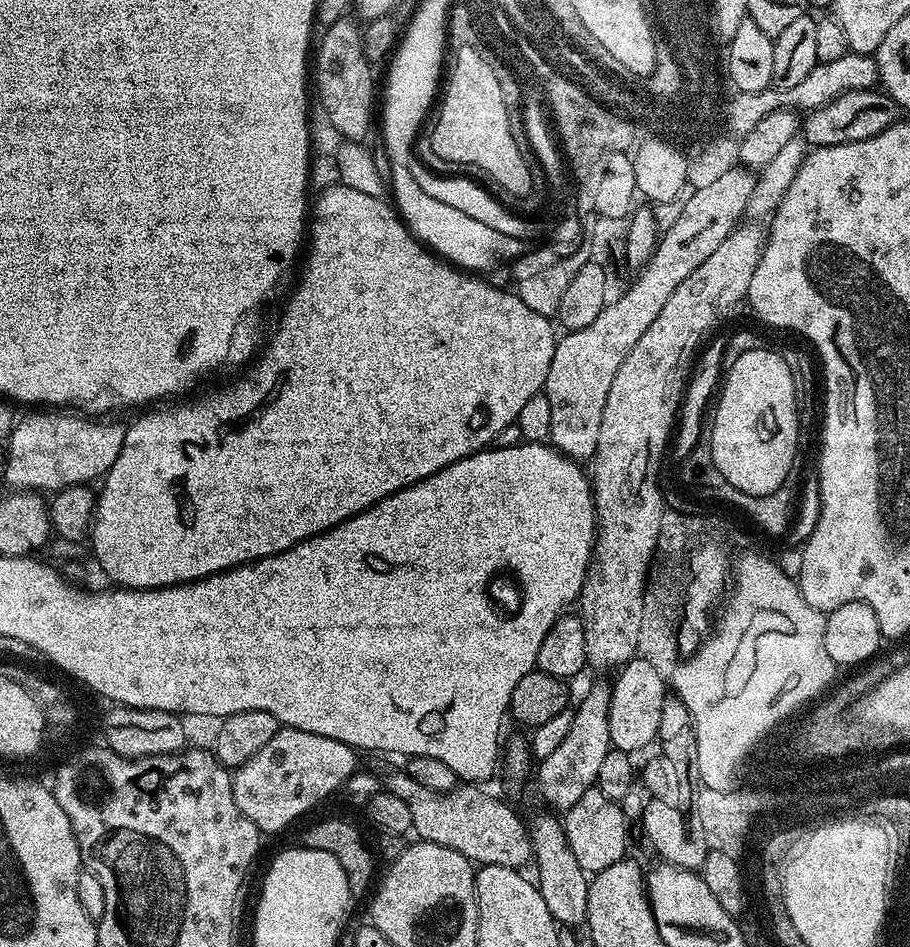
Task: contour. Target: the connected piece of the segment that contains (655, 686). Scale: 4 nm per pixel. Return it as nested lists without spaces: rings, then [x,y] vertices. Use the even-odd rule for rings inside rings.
[[[633,658],[615,673],[616,681],[611,681],[612,697],[610,698],[610,738],[615,751],[637,754],[644,748],[651,749],[657,743],[659,727],[661,725],[662,706],[670,696],[666,687],[666,677],[658,674],[650,662]]]

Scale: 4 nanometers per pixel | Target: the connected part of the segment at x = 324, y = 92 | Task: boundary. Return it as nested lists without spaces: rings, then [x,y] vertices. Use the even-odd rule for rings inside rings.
[[[355,19],[339,20],[334,22],[334,26],[325,28],[319,33],[318,43],[314,48],[314,92],[315,95],[316,92],[320,95],[320,104],[324,107],[329,122],[341,132],[344,140],[363,141],[368,127],[372,124],[372,103],[375,100],[377,103],[378,100],[378,84],[376,88],[376,80],[372,77],[372,72],[374,72],[373,65],[368,63],[364,53],[362,28]]]

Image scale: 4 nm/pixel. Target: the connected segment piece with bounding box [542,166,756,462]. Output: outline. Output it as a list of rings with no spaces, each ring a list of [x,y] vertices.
[[[737,166],[719,176],[713,183],[695,189],[691,193],[693,196],[684,205],[679,205],[674,222],[663,229],[654,254],[639,269],[637,276],[640,277],[617,300],[616,297],[609,299],[602,314],[598,314],[590,326],[582,326],[582,330],[573,332],[565,331],[564,336],[557,339],[554,358],[550,358],[550,374],[546,374],[542,394],[550,398],[550,443],[563,456],[569,456],[577,462],[591,461],[598,446],[598,430],[602,426],[602,410],[606,410],[606,394],[610,394],[610,385],[614,383],[614,374],[618,374],[618,366],[626,362],[626,354],[634,350],[634,342],[646,334],[650,322],[658,318],[670,294],[674,294],[678,285],[688,275],[694,274],[694,270],[698,270],[698,266],[702,266],[702,262],[706,262],[706,258],[710,258],[710,254],[714,254],[714,250],[718,250],[718,246],[722,246],[722,242],[726,242],[728,235],[741,223],[746,202],[750,202],[750,194],[755,185],[756,176],[749,169]]]

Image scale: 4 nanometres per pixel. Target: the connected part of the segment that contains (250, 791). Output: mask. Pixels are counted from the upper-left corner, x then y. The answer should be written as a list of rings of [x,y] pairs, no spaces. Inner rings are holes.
[[[282,726],[250,762],[235,769],[232,777],[234,802],[238,802],[238,810],[242,810],[261,833],[280,832],[327,796],[336,796],[347,779],[358,771],[356,756],[357,749],[334,738]]]

